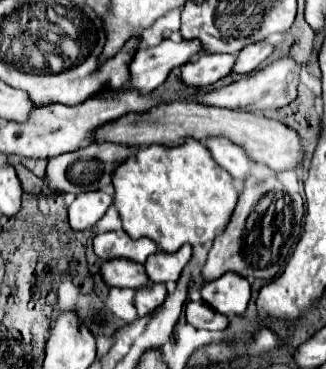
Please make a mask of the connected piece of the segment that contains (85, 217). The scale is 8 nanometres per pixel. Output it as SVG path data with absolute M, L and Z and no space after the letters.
M83 192L69 206L69 224L73 230L93 228L111 204L111 196L105 192Z

